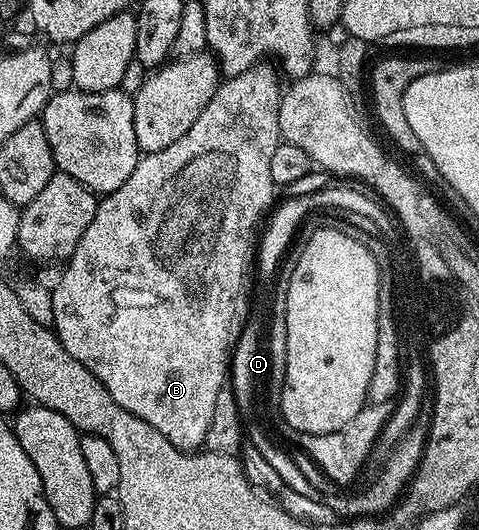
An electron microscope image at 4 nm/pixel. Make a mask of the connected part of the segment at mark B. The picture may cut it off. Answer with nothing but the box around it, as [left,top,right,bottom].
[52,61,284,452]

